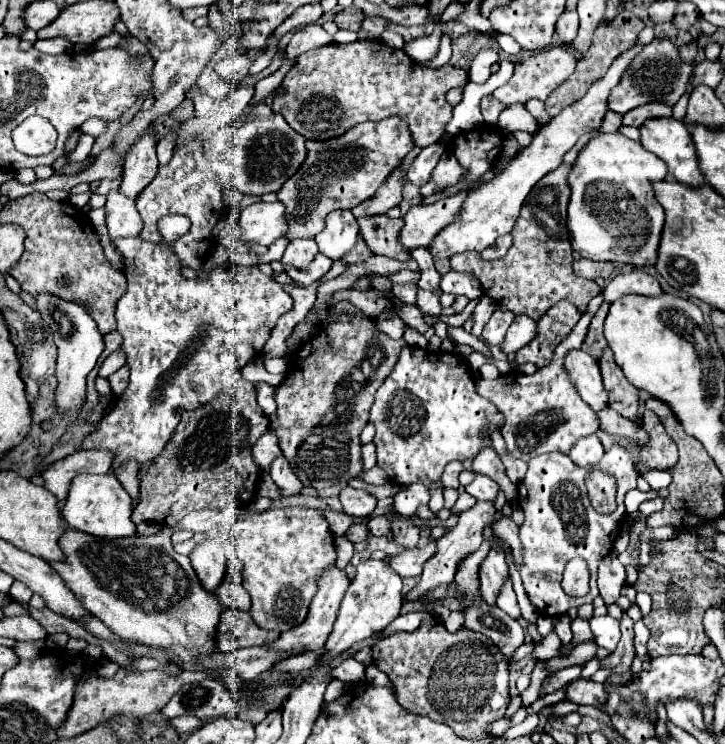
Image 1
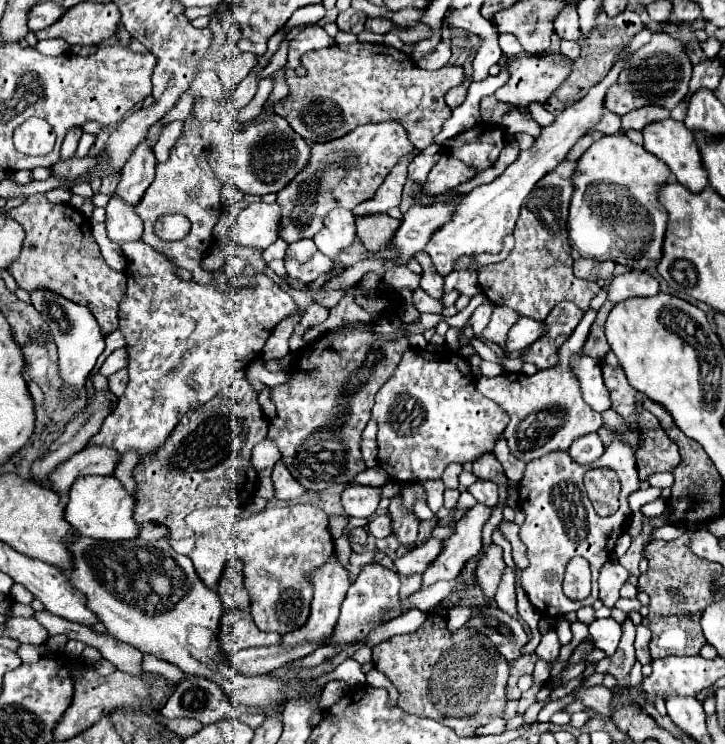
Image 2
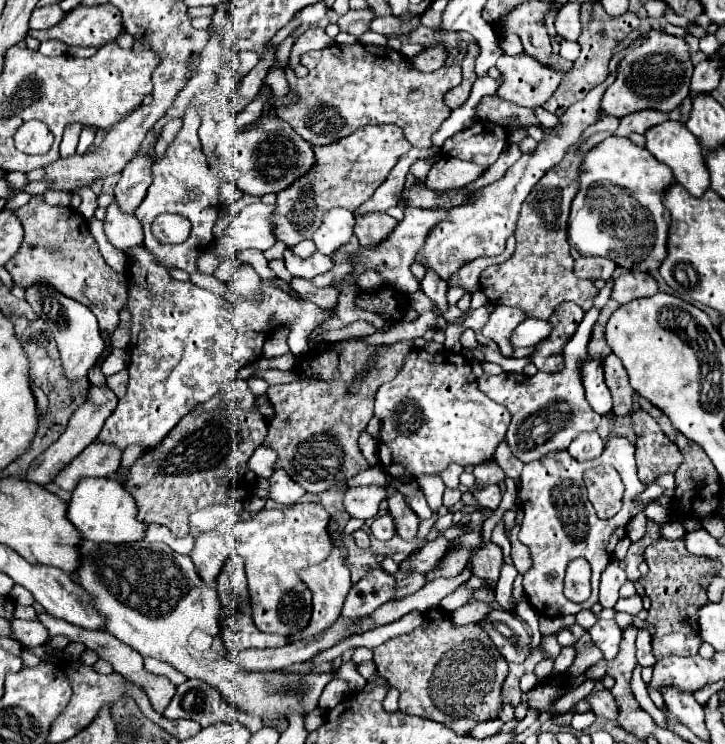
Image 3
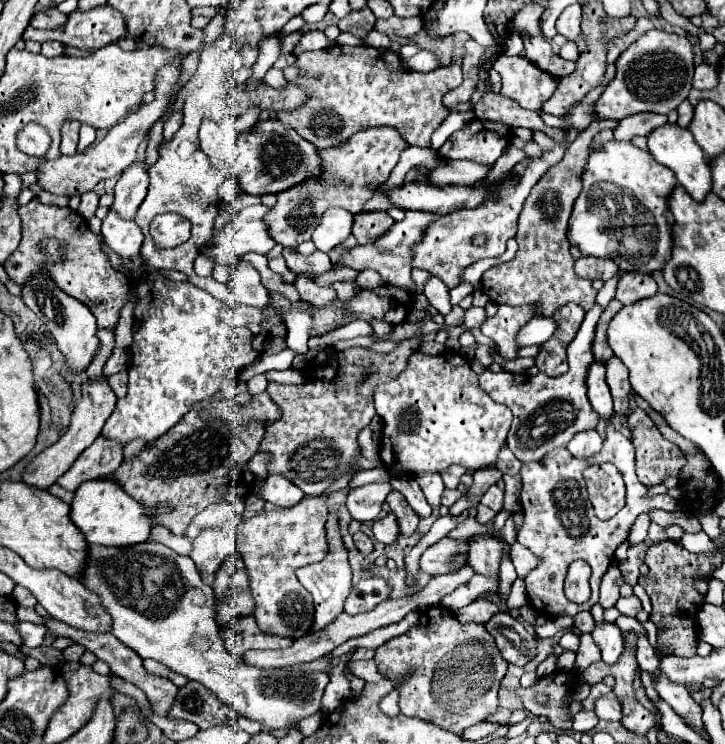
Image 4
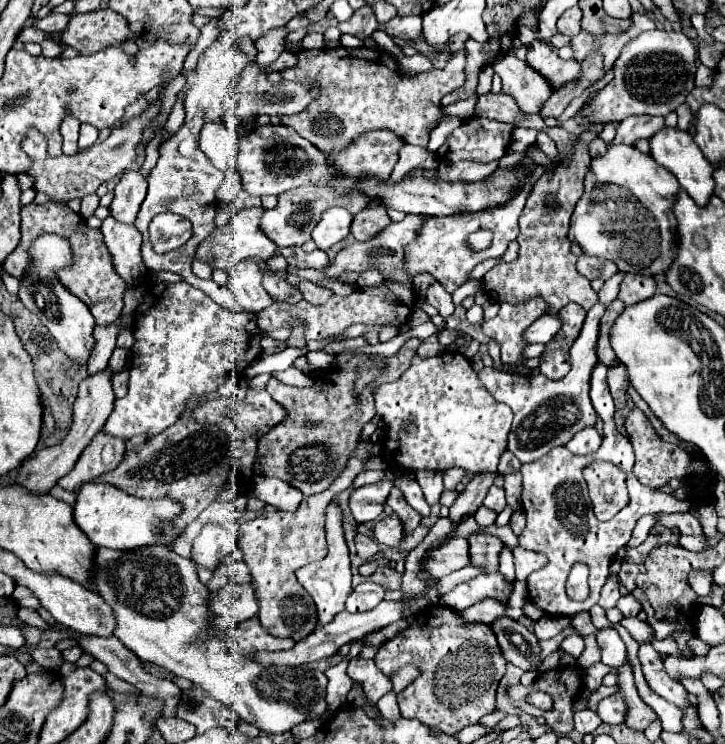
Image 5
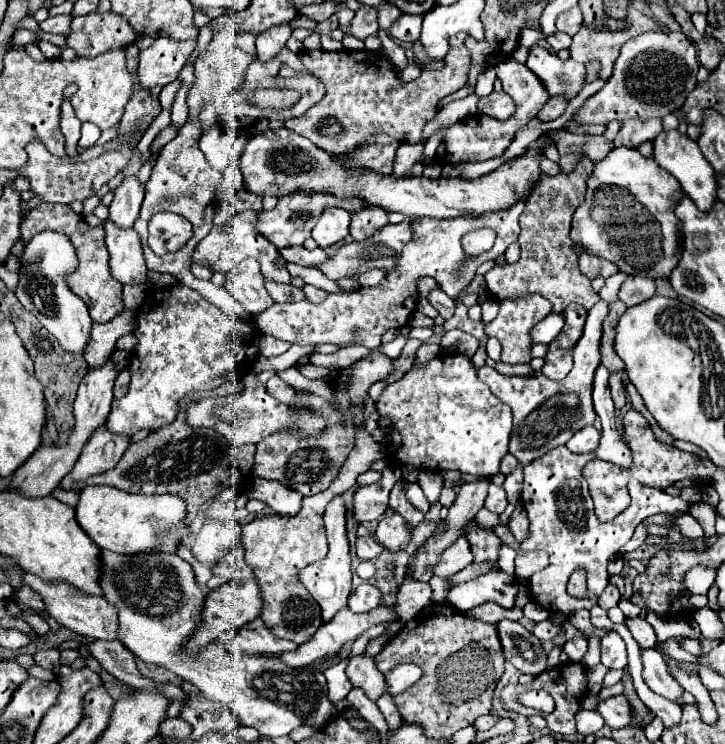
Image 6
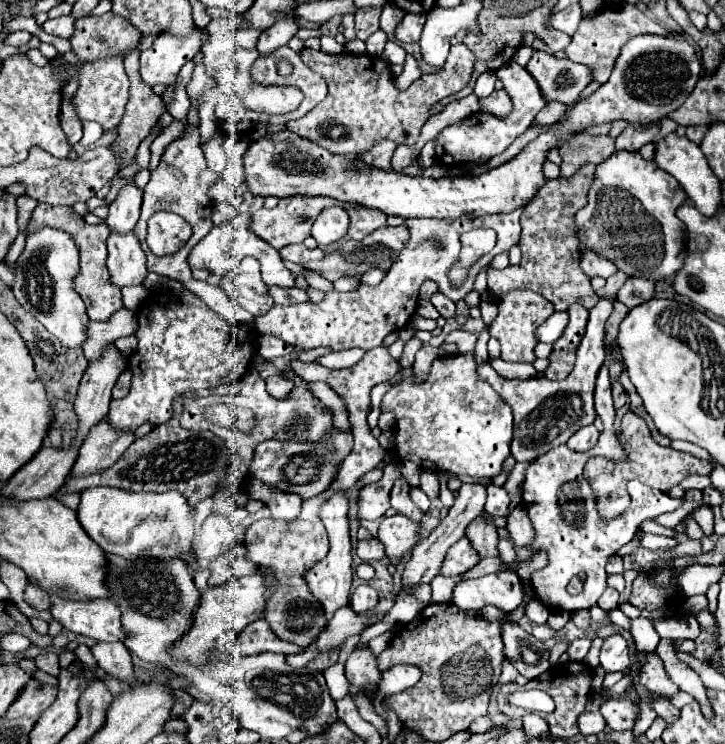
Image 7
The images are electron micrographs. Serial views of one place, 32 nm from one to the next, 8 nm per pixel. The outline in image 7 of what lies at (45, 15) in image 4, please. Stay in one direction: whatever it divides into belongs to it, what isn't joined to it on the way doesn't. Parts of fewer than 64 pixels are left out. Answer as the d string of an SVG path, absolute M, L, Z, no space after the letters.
M60 16L60 18L54 18L54 20L46 20L44 30L48 34L54 34L54 36L70 40L72 34L74 34L74 18L72 16Z

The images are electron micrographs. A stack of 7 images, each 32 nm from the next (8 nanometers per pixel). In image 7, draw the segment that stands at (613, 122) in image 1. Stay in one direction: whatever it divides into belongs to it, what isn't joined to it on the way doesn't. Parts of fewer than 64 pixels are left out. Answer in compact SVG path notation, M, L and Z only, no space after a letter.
M582 166L572 178L548 180L534 196L534 200L522 210L522 238L520 250L522 260L518 266L508 266L504 270L488 270L488 290L494 296L504 296L510 290L532 290L542 294L554 304L554 308L568 310L570 304L582 304L584 308L594 308L600 300L590 286L590 278L580 268L580 248L578 248L578 226L574 216L580 208L588 204L588 190L594 180L596 166Z

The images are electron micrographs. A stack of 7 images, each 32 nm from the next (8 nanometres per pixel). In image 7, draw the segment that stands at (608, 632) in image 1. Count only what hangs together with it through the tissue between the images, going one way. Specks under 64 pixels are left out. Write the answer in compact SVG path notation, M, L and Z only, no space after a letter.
M620 634L608 638L600 652L600 666L606 674L610 672L628 672L630 668L630 656L628 656L628 642Z

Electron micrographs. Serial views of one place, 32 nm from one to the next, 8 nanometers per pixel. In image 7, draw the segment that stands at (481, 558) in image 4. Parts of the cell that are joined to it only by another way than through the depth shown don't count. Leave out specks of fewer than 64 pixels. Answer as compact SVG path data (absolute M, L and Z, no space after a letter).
M484 516L474 518L466 528L466 538L474 544L480 558L498 554L498 548L496 548L496 544L498 544L498 528L494 526L492 518L484 518Z

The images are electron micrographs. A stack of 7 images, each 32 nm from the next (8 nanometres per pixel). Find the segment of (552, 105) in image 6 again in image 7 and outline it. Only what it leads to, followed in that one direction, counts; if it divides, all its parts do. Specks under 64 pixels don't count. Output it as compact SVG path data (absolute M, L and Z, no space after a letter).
M548 102L548 104L546 104L546 106L536 114L536 118L534 118L531 125L550 126L550 124L558 122L558 120L562 118L564 112L566 112L566 106L564 106L564 104L560 104L560 102Z

